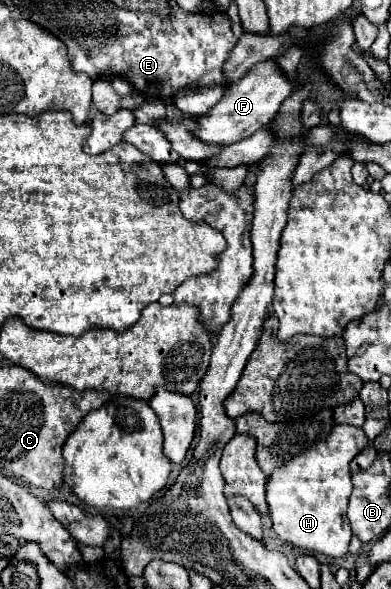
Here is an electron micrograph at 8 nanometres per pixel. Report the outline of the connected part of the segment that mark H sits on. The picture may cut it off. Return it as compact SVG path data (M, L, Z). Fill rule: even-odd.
M337 424L325 440L273 470L267 482L267 504L273 530L283 542L331 558L341 558L347 554L351 540L347 504L353 490L349 462L365 446L367 436L361 428Z

